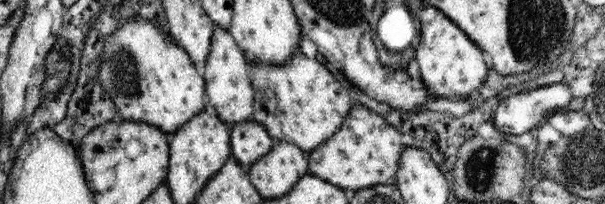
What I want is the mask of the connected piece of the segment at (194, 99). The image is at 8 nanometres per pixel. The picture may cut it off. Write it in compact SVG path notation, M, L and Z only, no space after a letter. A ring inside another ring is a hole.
M132 18L121 29L114 30L105 41L102 63L99 66L99 80L107 95L114 99L119 115L130 122L142 122L158 128L169 137L187 121L209 108L205 96L205 80L184 48L166 31L154 27L150 20Z

